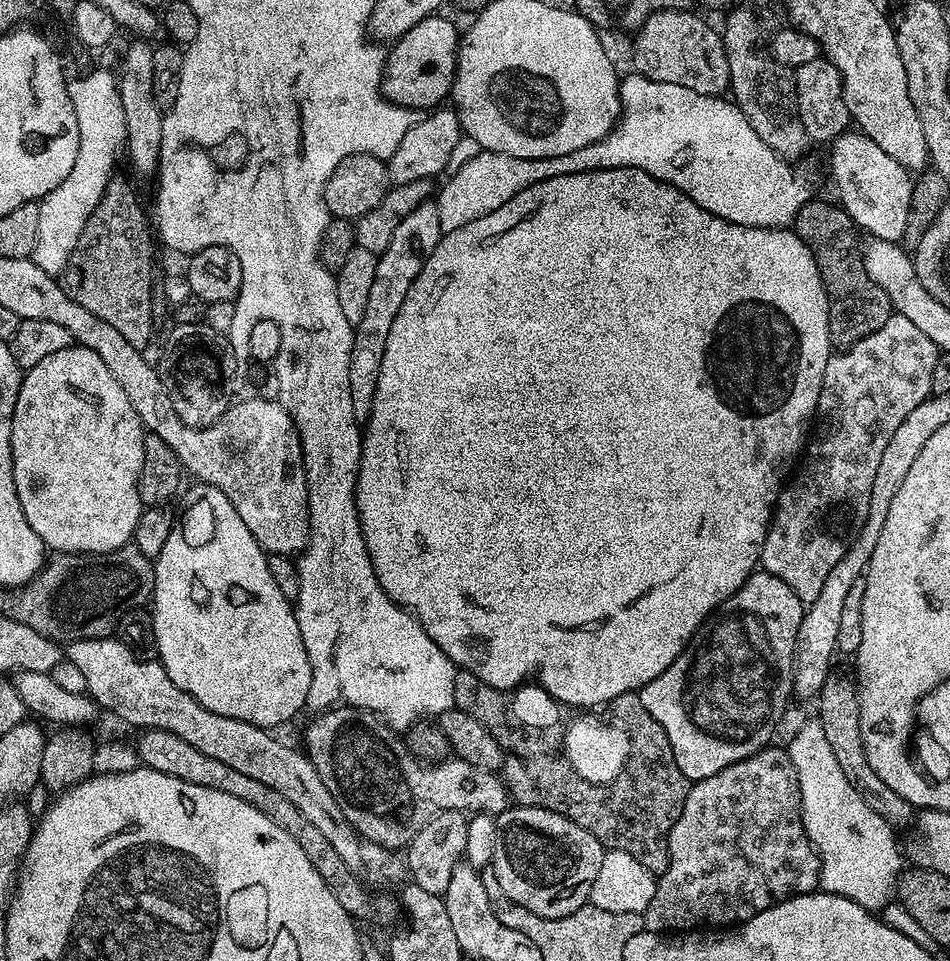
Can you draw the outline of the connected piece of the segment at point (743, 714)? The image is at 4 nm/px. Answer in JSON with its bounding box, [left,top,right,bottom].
[638,570,805,782]

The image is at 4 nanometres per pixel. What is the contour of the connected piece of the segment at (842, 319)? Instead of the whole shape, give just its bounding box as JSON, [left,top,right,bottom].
[794,199,894,349]

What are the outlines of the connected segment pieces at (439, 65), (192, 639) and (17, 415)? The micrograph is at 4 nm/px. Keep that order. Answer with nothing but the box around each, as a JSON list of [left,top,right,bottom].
[[382,14,461,110],[150,484,312,730],[12,346,145,554]]

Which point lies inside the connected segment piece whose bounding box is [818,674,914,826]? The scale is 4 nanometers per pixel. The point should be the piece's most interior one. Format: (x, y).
(839, 716)

